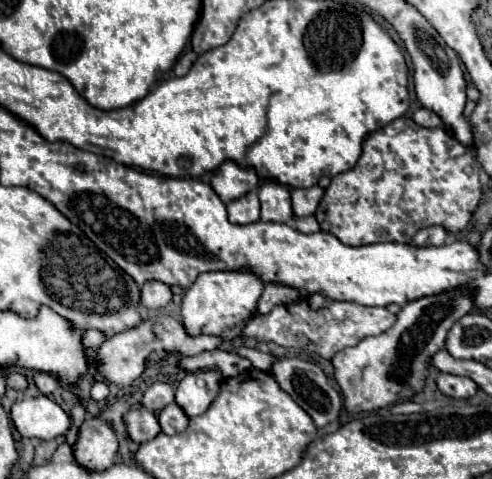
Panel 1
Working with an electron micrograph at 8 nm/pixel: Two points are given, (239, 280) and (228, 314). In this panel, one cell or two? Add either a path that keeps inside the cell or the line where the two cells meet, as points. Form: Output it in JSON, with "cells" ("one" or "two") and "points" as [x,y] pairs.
{"cells":"one","points":[[229,297]]}

